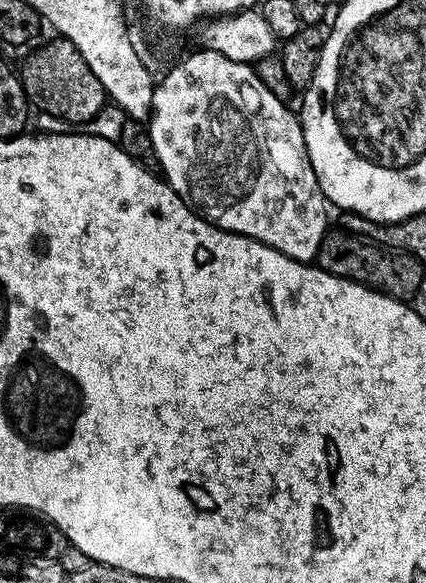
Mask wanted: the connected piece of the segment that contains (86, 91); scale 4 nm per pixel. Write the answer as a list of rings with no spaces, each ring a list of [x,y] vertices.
[[[64,39],[49,41],[42,49],[37,49],[19,68],[21,85],[29,104],[34,110],[53,115],[69,127],[85,127],[95,119],[107,104],[105,88],[99,79],[95,79],[95,71],[87,67],[87,59],[79,55],[79,51],[71,42]]]

